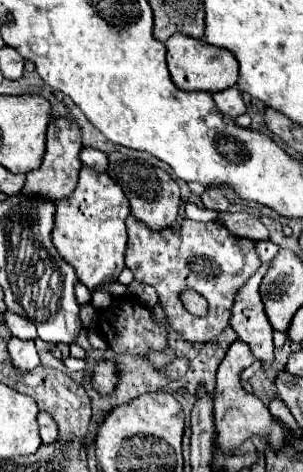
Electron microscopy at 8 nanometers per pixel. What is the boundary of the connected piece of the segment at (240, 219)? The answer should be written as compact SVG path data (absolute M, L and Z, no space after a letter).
M244 211L237 213L221 212L219 216L221 223L233 235L253 240L269 240L267 237L268 230L258 217Z

